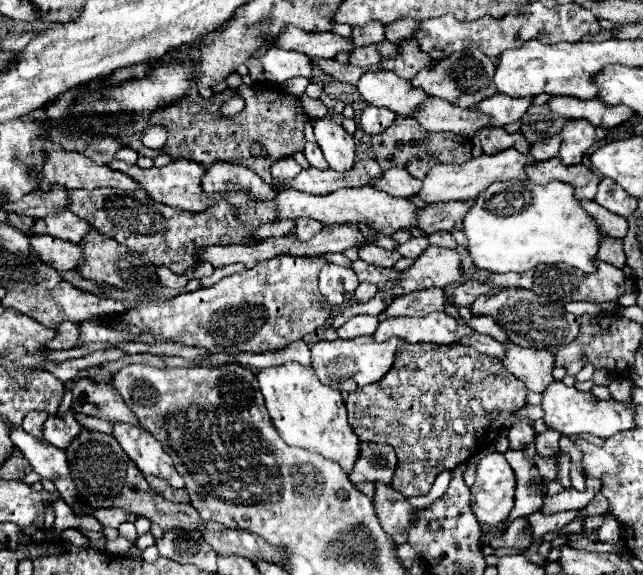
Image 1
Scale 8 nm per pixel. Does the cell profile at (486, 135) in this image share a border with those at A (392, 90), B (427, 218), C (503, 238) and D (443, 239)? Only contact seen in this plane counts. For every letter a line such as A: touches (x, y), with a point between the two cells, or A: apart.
A: apart
B: apart
C: apart
D: apart

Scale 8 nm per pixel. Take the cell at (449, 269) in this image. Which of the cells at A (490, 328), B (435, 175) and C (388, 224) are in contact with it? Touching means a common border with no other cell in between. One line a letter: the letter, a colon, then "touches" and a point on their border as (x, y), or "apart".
A: apart
B: apart
C: apart

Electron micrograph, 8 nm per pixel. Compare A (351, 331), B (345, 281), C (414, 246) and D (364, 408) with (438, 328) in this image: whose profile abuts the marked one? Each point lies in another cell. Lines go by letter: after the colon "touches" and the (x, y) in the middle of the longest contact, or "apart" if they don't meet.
A: touches (376, 326)
B: apart
C: apart
D: touches (431, 342)

